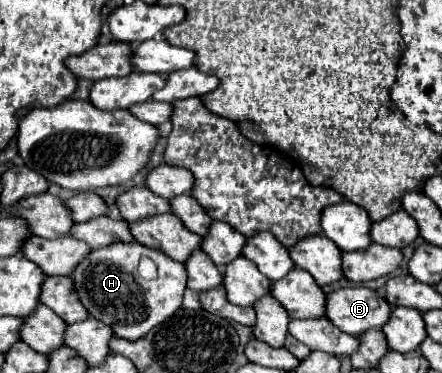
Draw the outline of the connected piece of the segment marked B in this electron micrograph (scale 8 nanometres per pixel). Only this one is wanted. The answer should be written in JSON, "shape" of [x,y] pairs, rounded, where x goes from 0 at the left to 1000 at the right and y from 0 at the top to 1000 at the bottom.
{"shape":[[[833,769],[765,775],[738,802],[738,850],[801,903],[837,882],[864,882],[882,839],[882,812]]]}

